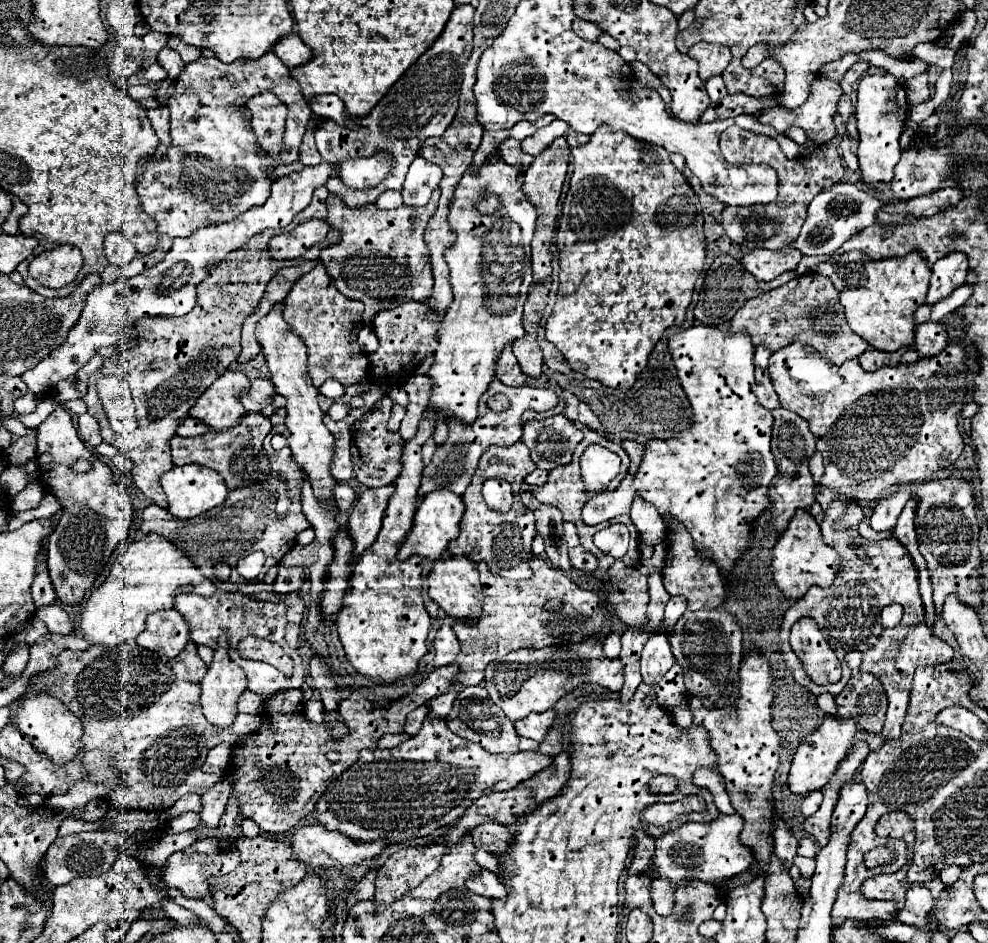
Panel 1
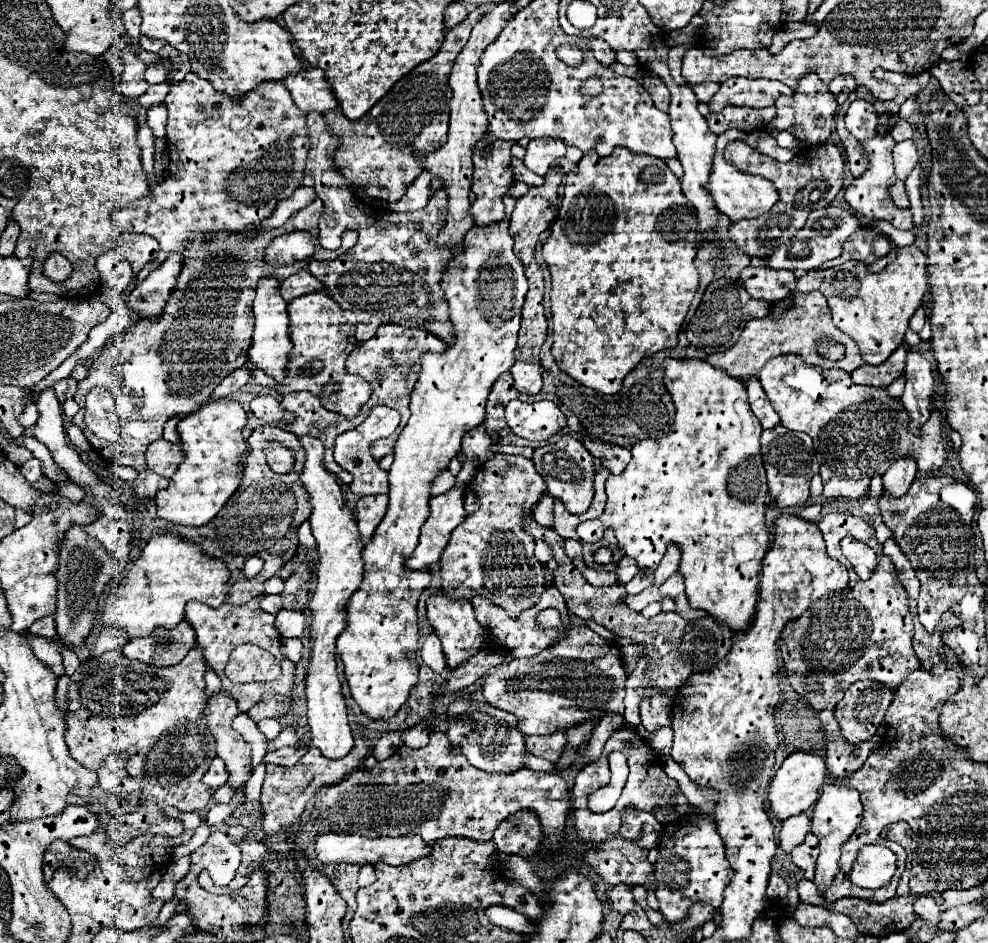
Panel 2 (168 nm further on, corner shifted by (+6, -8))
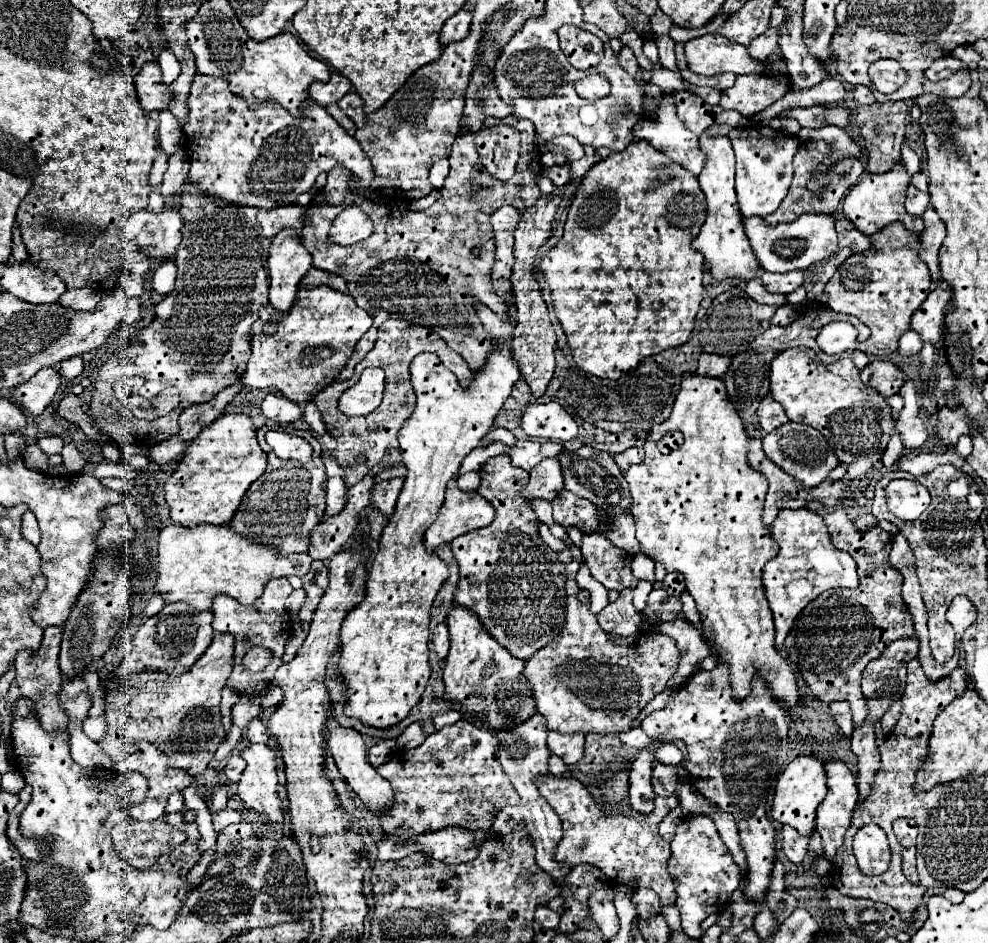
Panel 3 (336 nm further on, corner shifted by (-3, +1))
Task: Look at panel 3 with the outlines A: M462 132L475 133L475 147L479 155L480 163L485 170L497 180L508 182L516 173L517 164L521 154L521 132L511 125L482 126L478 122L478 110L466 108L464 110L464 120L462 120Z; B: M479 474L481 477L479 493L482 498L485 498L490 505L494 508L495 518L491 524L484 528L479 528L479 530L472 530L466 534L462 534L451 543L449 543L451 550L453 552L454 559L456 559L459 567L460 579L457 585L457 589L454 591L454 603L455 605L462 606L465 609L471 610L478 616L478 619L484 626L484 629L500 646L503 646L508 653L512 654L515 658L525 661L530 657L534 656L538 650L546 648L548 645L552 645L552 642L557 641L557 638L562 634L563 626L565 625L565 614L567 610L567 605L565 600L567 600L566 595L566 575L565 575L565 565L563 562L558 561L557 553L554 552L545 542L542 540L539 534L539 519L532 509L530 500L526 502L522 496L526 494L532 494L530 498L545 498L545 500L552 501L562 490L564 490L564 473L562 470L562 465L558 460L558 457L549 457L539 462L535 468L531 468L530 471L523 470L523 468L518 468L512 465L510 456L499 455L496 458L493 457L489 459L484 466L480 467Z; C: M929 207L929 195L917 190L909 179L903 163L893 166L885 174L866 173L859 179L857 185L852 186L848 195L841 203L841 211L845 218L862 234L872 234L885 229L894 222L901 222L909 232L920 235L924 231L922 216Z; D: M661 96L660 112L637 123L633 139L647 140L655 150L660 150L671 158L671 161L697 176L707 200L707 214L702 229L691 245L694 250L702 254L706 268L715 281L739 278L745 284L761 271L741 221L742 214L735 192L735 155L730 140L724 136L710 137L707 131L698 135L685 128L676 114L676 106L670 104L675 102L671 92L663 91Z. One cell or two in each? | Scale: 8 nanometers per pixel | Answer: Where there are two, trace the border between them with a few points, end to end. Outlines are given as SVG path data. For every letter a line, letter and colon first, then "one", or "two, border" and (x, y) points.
A: one
B: one
C: two, border (910, 182), (906, 188), (904, 208), (911, 215), (921, 217)
D: two, border (699, 135), (698, 144), (705, 155), (705, 159), (702, 163), (702, 169), (697, 176)

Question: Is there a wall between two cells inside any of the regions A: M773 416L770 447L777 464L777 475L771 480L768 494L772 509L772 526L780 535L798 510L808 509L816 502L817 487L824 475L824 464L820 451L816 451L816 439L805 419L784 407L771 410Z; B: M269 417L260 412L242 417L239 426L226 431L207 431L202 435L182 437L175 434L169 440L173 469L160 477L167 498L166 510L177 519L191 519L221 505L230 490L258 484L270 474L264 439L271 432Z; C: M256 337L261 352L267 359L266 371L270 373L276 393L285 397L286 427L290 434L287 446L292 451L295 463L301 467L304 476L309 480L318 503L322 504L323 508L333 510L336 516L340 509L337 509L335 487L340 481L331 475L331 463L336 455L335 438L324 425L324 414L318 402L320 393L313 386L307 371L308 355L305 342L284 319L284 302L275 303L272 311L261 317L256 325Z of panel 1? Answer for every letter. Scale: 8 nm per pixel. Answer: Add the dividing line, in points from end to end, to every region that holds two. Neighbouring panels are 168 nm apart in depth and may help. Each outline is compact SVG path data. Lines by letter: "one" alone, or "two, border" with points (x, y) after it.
A: two, border (816, 451), (808, 460), (808, 468), (812, 480), (817, 486)
B: two, border (174, 466), (186, 462), (198, 462), (213, 468), (225, 481), (229, 490)
C: one

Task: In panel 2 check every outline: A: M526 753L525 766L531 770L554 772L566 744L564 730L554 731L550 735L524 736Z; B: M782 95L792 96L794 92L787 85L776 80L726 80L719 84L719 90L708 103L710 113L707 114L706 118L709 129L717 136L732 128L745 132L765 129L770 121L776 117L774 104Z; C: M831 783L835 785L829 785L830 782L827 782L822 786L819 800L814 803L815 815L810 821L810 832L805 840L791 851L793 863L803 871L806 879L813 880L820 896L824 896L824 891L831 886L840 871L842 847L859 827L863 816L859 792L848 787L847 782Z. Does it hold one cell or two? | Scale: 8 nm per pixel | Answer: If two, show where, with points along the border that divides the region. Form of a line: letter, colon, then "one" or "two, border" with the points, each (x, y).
A: two, border (526, 752), (532, 752), (553, 764)
B: two, border (773, 105), (753, 107), (728, 104), (716, 112), (710, 112)
C: two, border (810, 832), (816, 837), (817, 849), (819, 851), (815, 859), (812, 879)

